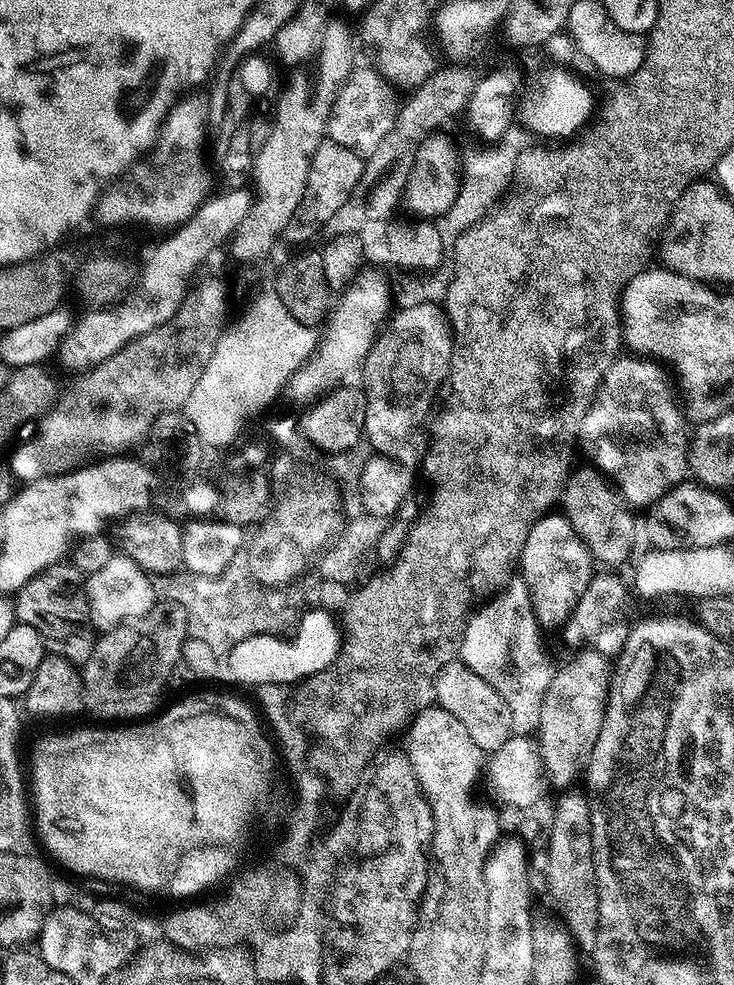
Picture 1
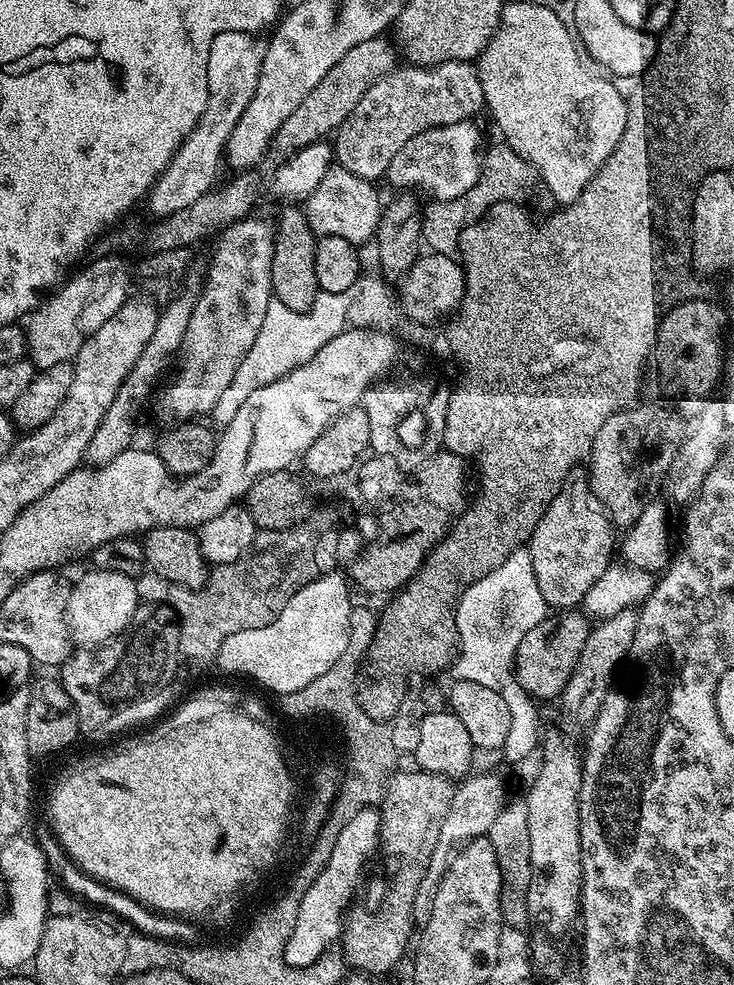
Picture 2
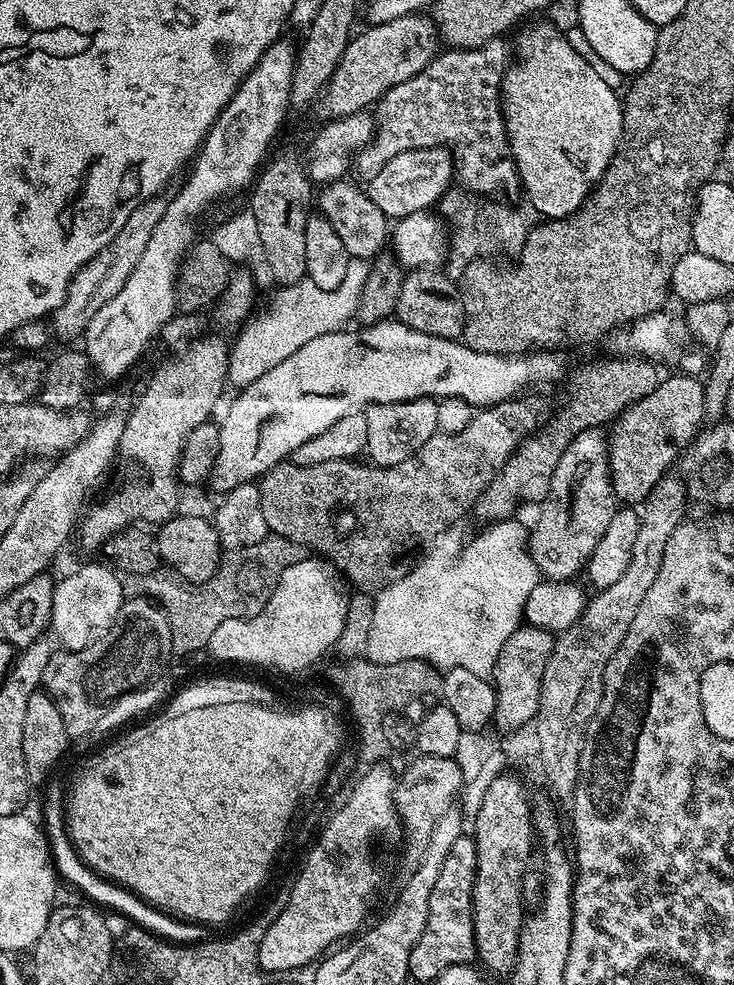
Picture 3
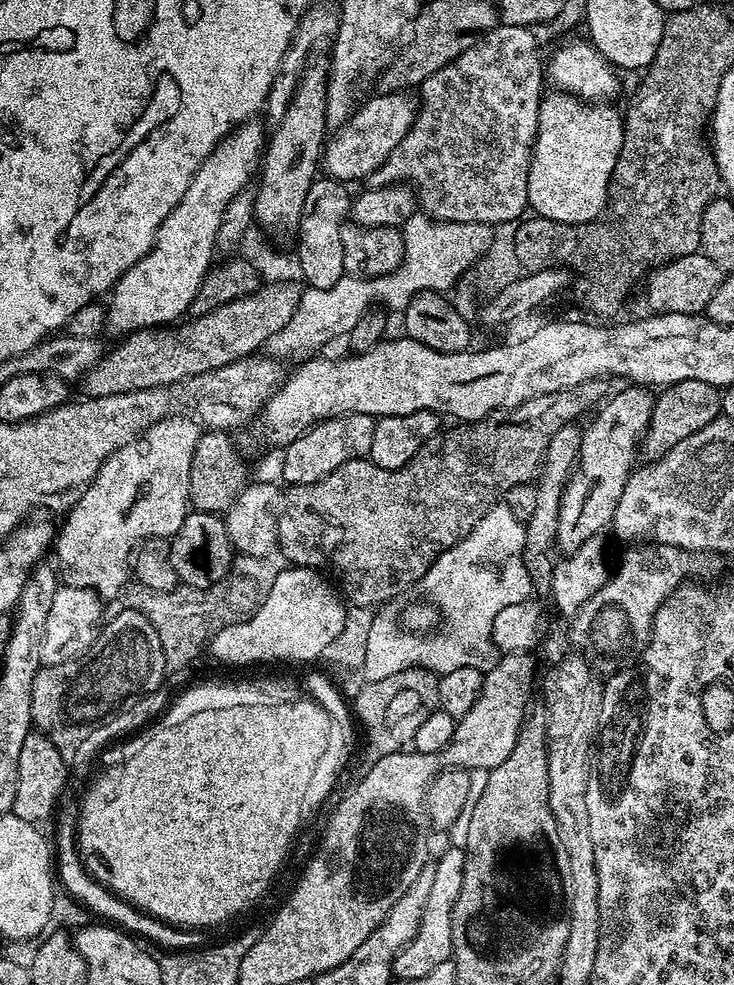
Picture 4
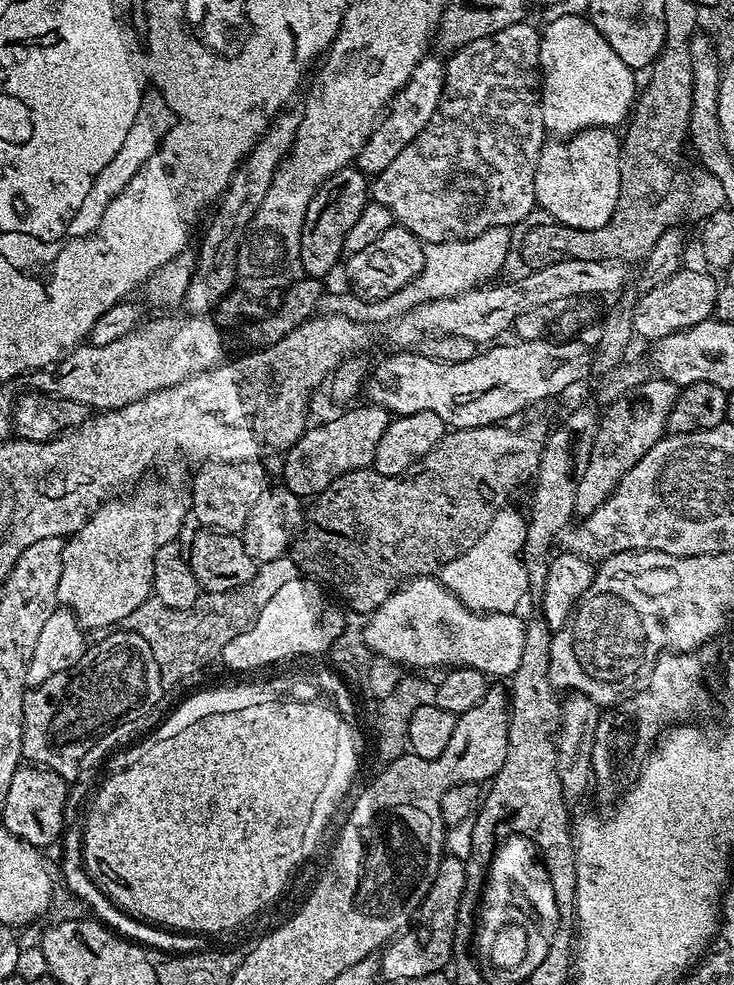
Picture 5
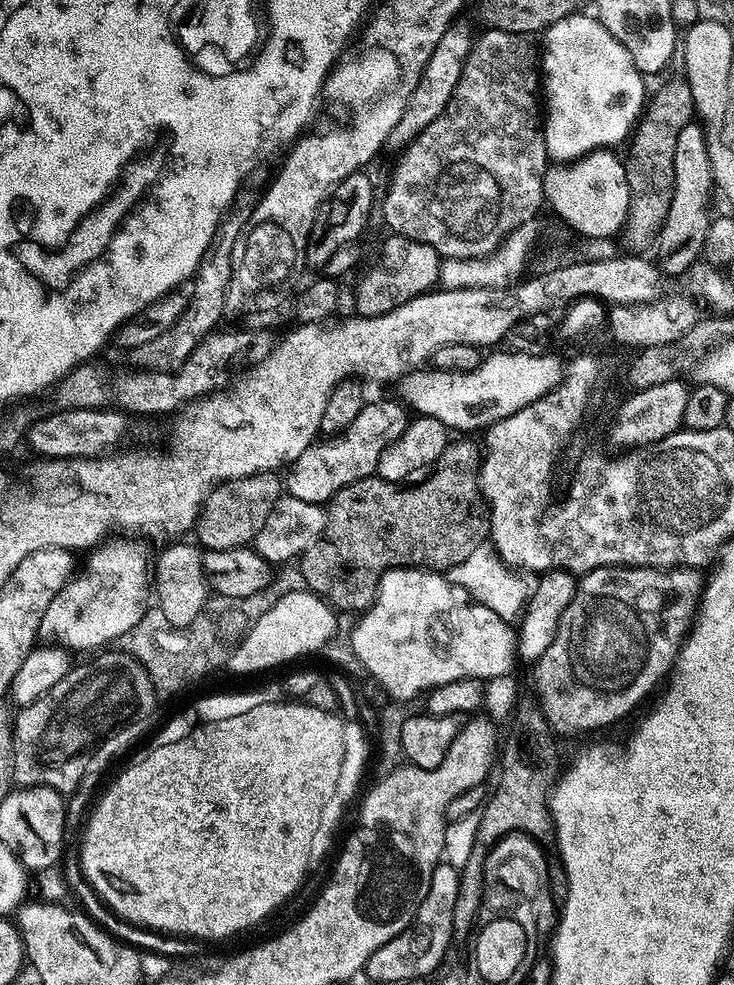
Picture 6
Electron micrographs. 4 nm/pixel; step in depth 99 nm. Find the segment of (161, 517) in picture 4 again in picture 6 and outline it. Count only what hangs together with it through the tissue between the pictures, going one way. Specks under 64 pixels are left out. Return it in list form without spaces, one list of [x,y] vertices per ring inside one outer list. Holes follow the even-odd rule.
[[[132,542],[105,543],[91,553],[88,569],[84,573],[68,581],[67,586],[56,595],[54,602],[46,606],[46,614],[42,614],[42,622],[38,633],[41,641],[65,650],[88,652],[103,649],[111,640],[119,641],[143,618],[146,611],[144,599],[150,596],[150,556],[144,553],[142,547]]]

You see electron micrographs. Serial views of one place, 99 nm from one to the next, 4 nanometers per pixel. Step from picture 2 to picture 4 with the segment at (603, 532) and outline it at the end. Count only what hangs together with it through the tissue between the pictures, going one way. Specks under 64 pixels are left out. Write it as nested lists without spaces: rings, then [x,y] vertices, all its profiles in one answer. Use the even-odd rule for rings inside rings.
[[[624,386],[621,392],[613,391],[595,409],[596,417],[589,422],[581,434],[580,456],[577,458],[575,471],[572,473],[561,496],[558,506],[558,526],[556,527],[555,547],[561,548],[561,553],[567,554],[578,550],[591,536],[600,536],[603,528],[607,529],[612,522],[612,516],[618,510],[618,502],[622,498],[622,490],[637,463],[636,452],[641,451],[644,432],[652,420],[653,393],[644,386]]]

